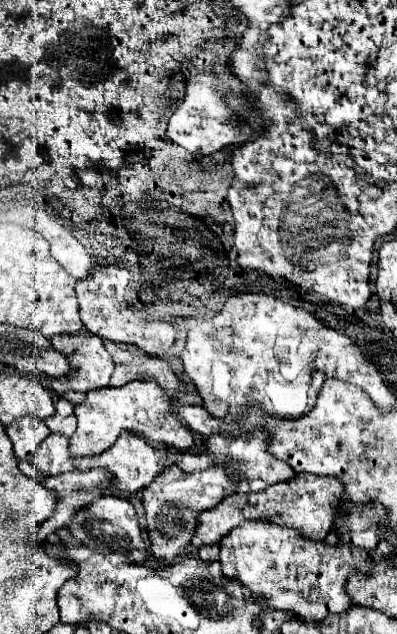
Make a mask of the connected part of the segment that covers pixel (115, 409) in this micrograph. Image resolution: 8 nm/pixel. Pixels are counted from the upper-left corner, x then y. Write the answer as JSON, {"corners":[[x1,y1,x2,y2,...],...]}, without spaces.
{"corners":[[130,381,122,387,88,393,86,401,74,407,74,415,78,417,78,429,70,437,70,453,74,457,106,451,116,443,122,431,132,431,146,441,166,443,180,451,194,447,194,433,180,421,172,405,172,397,160,389,156,381]]}

